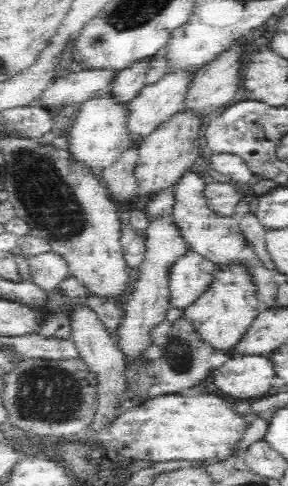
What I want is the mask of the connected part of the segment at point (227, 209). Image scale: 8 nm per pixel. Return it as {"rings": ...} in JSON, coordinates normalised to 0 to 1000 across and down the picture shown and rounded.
{"rings":[[[722,368],[708,387],[715,424],[767,444],[806,444],[823,420],[844,409],[802,377],[743,374]]]}

